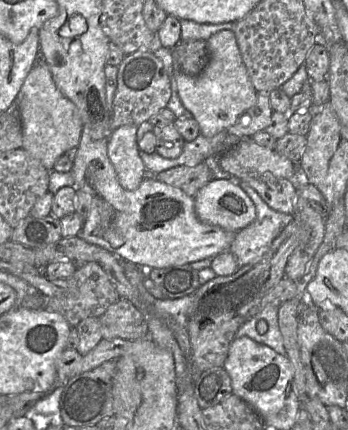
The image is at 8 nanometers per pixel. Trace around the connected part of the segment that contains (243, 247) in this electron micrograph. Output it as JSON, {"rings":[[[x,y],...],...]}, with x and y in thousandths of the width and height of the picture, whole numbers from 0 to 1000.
{"rings":[[[681,412],[652,419],[684,428],[721,463],[736,486],[730,514],[675,542],[655,581],[675,595],[690,623],[744,607],[807,537],[842,512],[842,500],[779,486],[727,437]]]}

